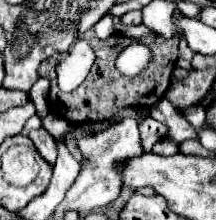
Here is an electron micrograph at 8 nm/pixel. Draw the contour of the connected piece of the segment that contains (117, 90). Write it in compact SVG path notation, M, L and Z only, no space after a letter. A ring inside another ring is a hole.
M91 30L85 32L83 38L89 38L93 50L97 52L95 64L93 64L89 76L85 78L85 82L77 90L73 90L73 94L65 94L65 92L57 90L57 88L51 88L49 90L49 108L51 108L53 114L63 116L71 124L83 124L83 122L95 122L95 120L109 120L121 108L129 108L129 106L133 106L133 108L151 108L155 102L159 102L165 96L165 92L167 92L169 84L171 84L171 72L173 72L175 62L177 62L179 38L163 40L161 36L145 36L143 42L153 50L155 58L153 58L149 70L143 70L135 78L125 78L115 68L115 58L119 56L119 52L123 48L127 48L133 42L133 38L127 38L123 34L113 34L107 40L99 40Z

